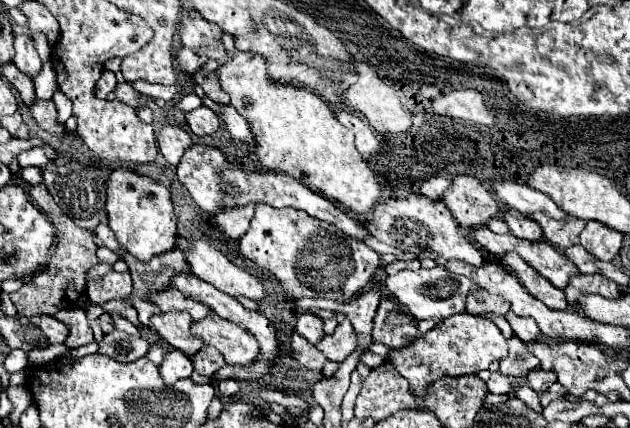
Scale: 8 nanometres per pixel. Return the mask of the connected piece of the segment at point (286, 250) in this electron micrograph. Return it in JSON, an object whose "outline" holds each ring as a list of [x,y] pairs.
{"outline":[[[267,204],[255,206],[251,228],[239,240],[239,250],[259,268],[275,274],[293,300],[329,298],[347,302],[371,284],[381,262],[375,250],[347,236],[333,224],[319,222],[301,210],[273,208]]]}

